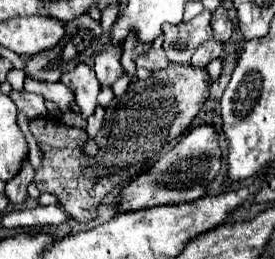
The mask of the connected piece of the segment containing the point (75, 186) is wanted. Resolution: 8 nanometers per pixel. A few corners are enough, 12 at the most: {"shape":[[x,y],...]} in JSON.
{"shape":[[169,64],[105,108],[95,158],[83,130],[31,120],[37,188],[93,220],[187,130],[209,72]]}

